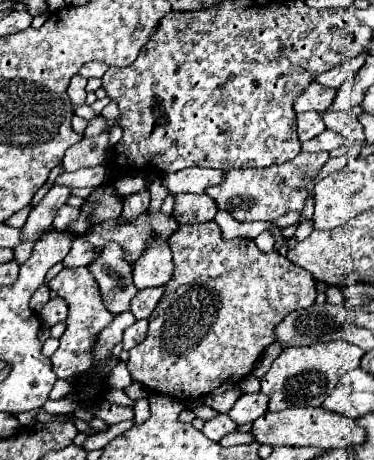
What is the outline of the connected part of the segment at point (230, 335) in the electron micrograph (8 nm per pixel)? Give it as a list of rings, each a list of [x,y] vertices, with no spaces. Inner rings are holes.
[[[215,222],[181,226],[169,238],[169,246],[175,264],[173,280],[165,284],[165,296],[149,318],[147,338],[137,348],[129,350],[127,368],[131,378],[147,390],[165,392],[177,396],[181,402],[189,402],[191,398],[207,396],[225,382],[241,382],[253,370],[263,350],[275,342],[275,326],[289,312],[309,308],[315,302],[317,290],[307,270],[295,266],[279,252],[261,252],[249,238],[223,240]]]

